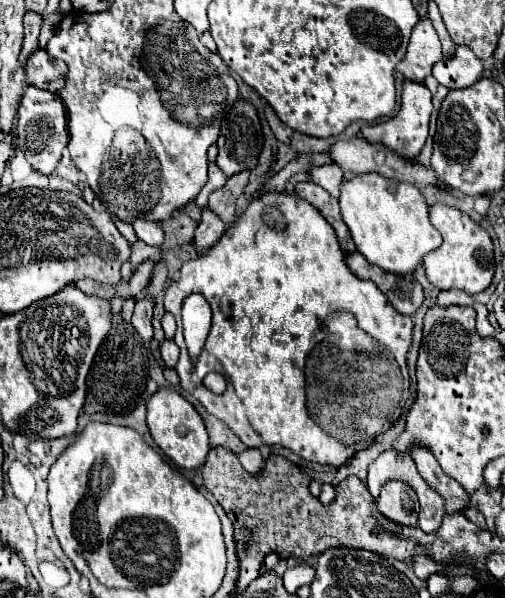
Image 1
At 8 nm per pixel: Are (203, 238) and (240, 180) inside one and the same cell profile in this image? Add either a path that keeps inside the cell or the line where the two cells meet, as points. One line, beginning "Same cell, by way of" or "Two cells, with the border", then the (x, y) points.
Two cells, with the border (208, 206), (208, 209), (211, 209), (212, 211), (214, 211), (215, 214), (218, 214), (219, 218), (222, 219), (222, 221), (228, 225)

